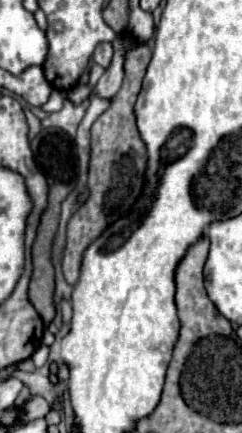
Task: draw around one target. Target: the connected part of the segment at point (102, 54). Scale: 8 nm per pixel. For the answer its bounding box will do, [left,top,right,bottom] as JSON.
[92,42,114,68]

